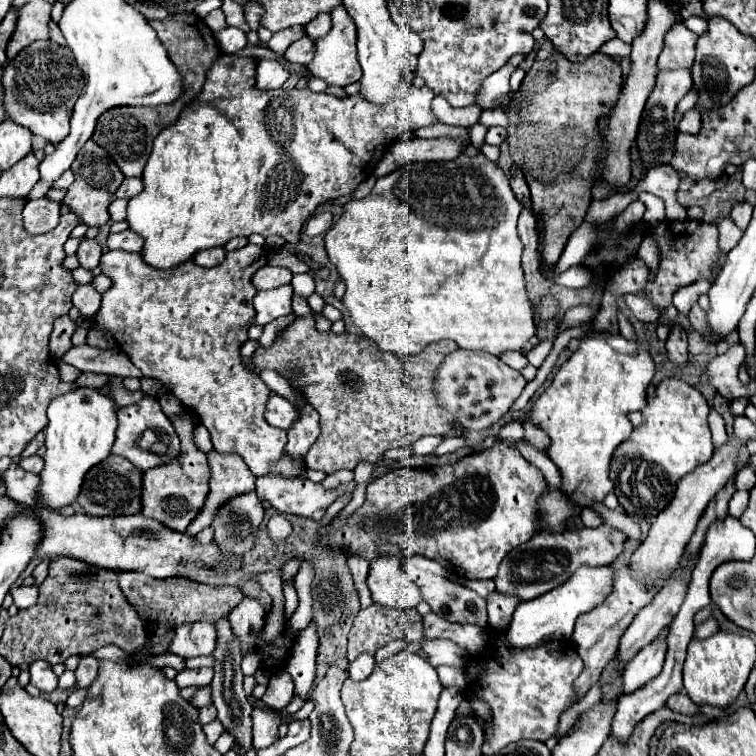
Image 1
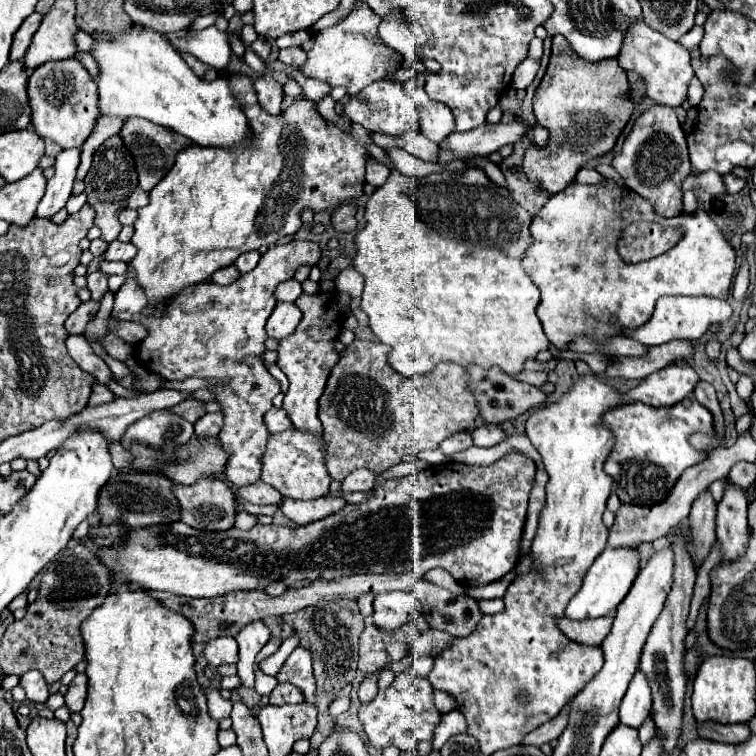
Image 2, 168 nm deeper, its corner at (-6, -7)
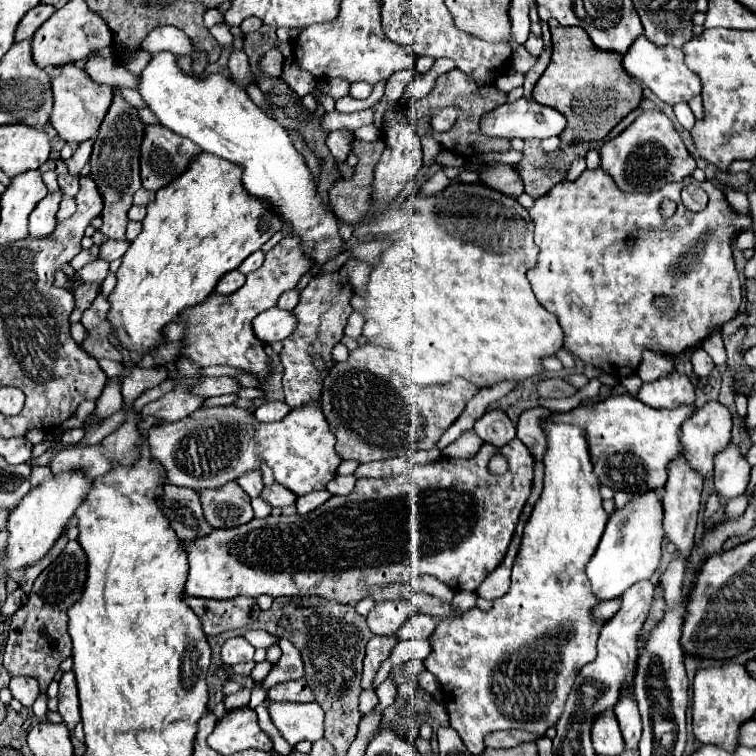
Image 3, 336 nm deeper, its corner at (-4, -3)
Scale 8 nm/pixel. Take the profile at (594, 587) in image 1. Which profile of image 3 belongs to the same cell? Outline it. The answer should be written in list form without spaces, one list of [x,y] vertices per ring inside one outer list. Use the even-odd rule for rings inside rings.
[[[654,491],[646,495],[636,495],[638,503],[630,503],[622,511],[614,511],[608,519],[602,541],[586,565],[586,575],[590,579],[590,591],[600,601],[618,599],[628,587],[642,579],[650,579],[660,563],[660,543],[662,543],[662,503]]]

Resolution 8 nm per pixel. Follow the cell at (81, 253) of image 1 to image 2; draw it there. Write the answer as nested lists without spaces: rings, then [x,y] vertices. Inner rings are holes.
[[[94,271],[92,275],[88,275],[88,289],[92,293],[94,301],[100,301],[104,297],[104,293],[108,293],[108,285],[106,285],[108,275],[104,275],[102,271]]]

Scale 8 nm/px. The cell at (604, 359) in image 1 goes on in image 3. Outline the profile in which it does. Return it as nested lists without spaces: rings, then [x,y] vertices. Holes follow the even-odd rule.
[[[546,421],[542,425],[544,429],[544,437],[546,437],[546,453],[544,453],[544,467],[546,467],[546,473],[544,473],[544,491],[538,499],[538,503],[534,505],[534,511],[530,515],[530,519],[524,527],[524,539],[522,539],[522,545],[520,545],[520,551],[518,551],[518,557],[514,561],[514,567],[512,567],[512,585],[508,589],[506,595],[502,595],[500,599],[494,601],[492,609],[490,611],[480,611],[478,607],[470,609],[464,613],[462,619],[454,619],[454,621],[446,621],[446,623],[440,623],[432,637],[430,637],[430,643],[432,643],[432,653],[424,659],[424,665],[426,669],[436,675],[436,679],[440,681],[442,685],[442,691],[446,693],[446,709],[450,713],[450,725],[458,731],[458,735],[462,737],[464,745],[474,753],[474,755],[480,755],[486,745],[484,745],[484,739],[486,735],[494,733],[494,731],[504,731],[504,729],[526,729],[526,731],[534,731],[534,735],[544,735],[548,727],[554,727],[554,723],[558,721],[558,715],[562,715],[564,711],[564,703],[566,703],[566,697],[570,693],[570,687],[574,685],[574,679],[580,671],[580,667],[584,667],[586,663],[594,661],[596,659],[596,641],[598,641],[598,631],[602,629],[600,623],[596,623],[592,619],[592,607],[598,605],[598,599],[594,599],[594,595],[590,595],[590,587],[588,587],[588,579],[586,579],[586,573],[584,573],[584,567],[586,563],[590,561],[590,557],[594,555],[598,543],[600,543],[600,537],[604,533],[604,527],[606,527],[606,521],[608,521],[608,515],[606,511],[602,509],[602,497],[600,497],[600,481],[598,477],[594,475],[594,467],[592,467],[592,461],[590,461],[590,449],[588,449],[588,437],[584,433],[582,427],[576,427],[576,425],[564,425],[564,423],[554,423],[554,421]]]

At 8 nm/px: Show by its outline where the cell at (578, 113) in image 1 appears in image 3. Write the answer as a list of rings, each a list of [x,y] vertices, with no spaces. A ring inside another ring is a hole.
[[[556,19],[548,21],[552,33],[552,59],[534,87],[534,101],[560,111],[570,123],[560,135],[560,151],[574,143],[602,141],[632,109],[642,101],[642,87],[622,69],[622,55],[598,51],[580,27],[562,27]]]

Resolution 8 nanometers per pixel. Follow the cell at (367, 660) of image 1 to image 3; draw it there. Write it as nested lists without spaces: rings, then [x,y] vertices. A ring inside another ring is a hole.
[[[364,689],[364,691],[360,693],[360,711],[362,711],[362,713],[372,711],[372,707],[376,707],[376,703],[378,703],[376,699],[378,699],[378,697],[376,697],[374,691],[366,691],[366,689]]]

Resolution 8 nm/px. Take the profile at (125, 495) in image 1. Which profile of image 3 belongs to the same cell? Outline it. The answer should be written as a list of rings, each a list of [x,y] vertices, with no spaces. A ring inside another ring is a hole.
[[[166,483],[162,493],[156,497],[156,505],[182,539],[196,539],[198,535],[206,535],[206,531],[210,531],[194,489]]]

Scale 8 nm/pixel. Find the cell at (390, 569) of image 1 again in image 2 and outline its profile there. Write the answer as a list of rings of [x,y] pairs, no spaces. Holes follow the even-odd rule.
[[[390,591],[374,597],[372,623],[384,631],[394,631],[418,615],[422,615],[422,607],[410,593]]]

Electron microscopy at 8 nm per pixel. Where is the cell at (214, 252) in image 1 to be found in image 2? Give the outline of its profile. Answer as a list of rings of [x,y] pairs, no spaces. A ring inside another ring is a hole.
[[[230,265],[230,267],[218,269],[218,271],[212,275],[212,283],[218,283],[218,285],[230,285],[230,283],[234,283],[238,277],[240,277],[240,271],[238,271],[234,265]]]

